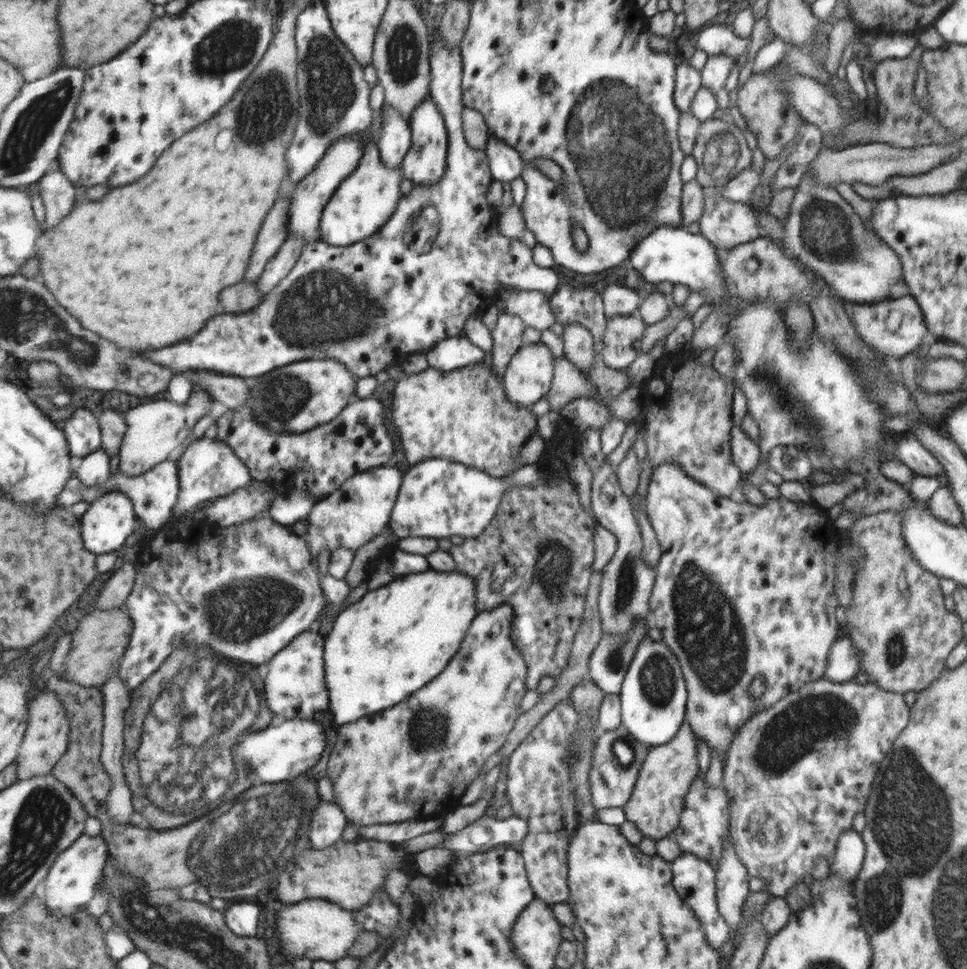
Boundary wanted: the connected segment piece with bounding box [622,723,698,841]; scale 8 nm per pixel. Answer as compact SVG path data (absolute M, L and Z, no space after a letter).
M687 723L683 730L675 733L675 742L666 742L663 746L650 747L643 759L642 768L638 770L637 784L625 805L622 806L625 820L635 824L642 836L658 841L668 836L679 823L679 813L686 808L686 794L697 774L695 760L695 738Z

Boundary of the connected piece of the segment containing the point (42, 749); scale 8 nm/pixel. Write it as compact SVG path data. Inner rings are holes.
M39 691L30 702L29 727L26 731L26 740L19 749L17 764L19 764L19 781L29 780L35 776L49 774L55 768L55 762L67 752L69 746L69 732L71 724L65 715L63 700L59 694L49 691Z

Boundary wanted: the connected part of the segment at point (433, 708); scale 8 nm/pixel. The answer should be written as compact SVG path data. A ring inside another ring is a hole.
M499 606L499 609L483 611L479 618L475 618L475 626L471 626L471 634L467 634L467 642L463 642L463 650L451 658L451 666L431 682L431 686L425 686L419 690L419 694L413 694L407 698L407 702L399 702L399 706L391 706L391 710L382 710L380 713L371 714L367 717L359 718L358 721L350 724L341 725L336 734L336 743L334 744L330 758L327 763L325 775L329 775L335 785L335 795L337 802L343 809L345 816L349 819L350 824L369 826L374 824L407 824L417 819L445 815L451 810L459 807L459 802L463 802L463 794L471 790L471 782L483 774L483 766L507 746L507 738L515 734L515 726L519 726L519 718L523 718L523 694L527 694L527 662L522 658L521 652L515 648L511 641L512 608L508 606Z

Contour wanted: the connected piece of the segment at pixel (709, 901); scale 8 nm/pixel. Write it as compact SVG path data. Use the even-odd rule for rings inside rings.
M682 852L675 861L670 863L675 866L675 890L681 896L681 899L697 915L699 922L702 923L702 929L705 931L707 942L718 949L725 940L729 940L729 923L722 917L717 907L717 882L713 882L713 868L705 864L702 859L697 858L693 853Z

